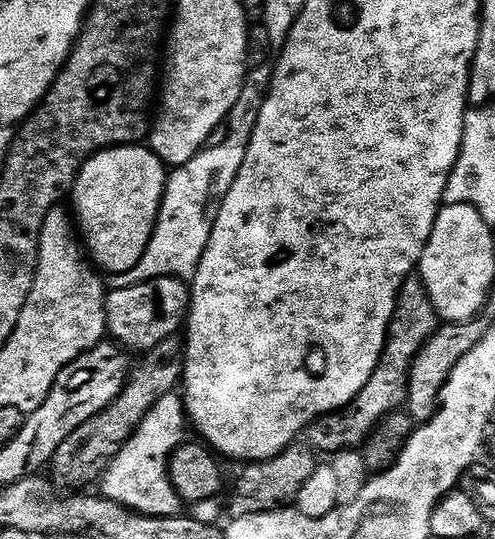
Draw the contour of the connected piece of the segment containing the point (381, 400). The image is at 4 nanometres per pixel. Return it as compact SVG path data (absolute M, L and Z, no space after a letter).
M410 276L401 285L401 290L397 294L395 312L389 325L389 335L371 380L367 380L363 392L359 392L357 399L350 402L344 410L339 410L336 414L324 414L322 418L316 418L313 421L307 431L308 445L314 451L320 452L322 455L324 455L323 453L328 454L328 456L364 447L366 438L373 433L374 428L388 414L398 413L408 403L411 364L426 340L436 332L438 325L437 313L431 304L429 293L426 292L424 284L421 283L420 277Z

